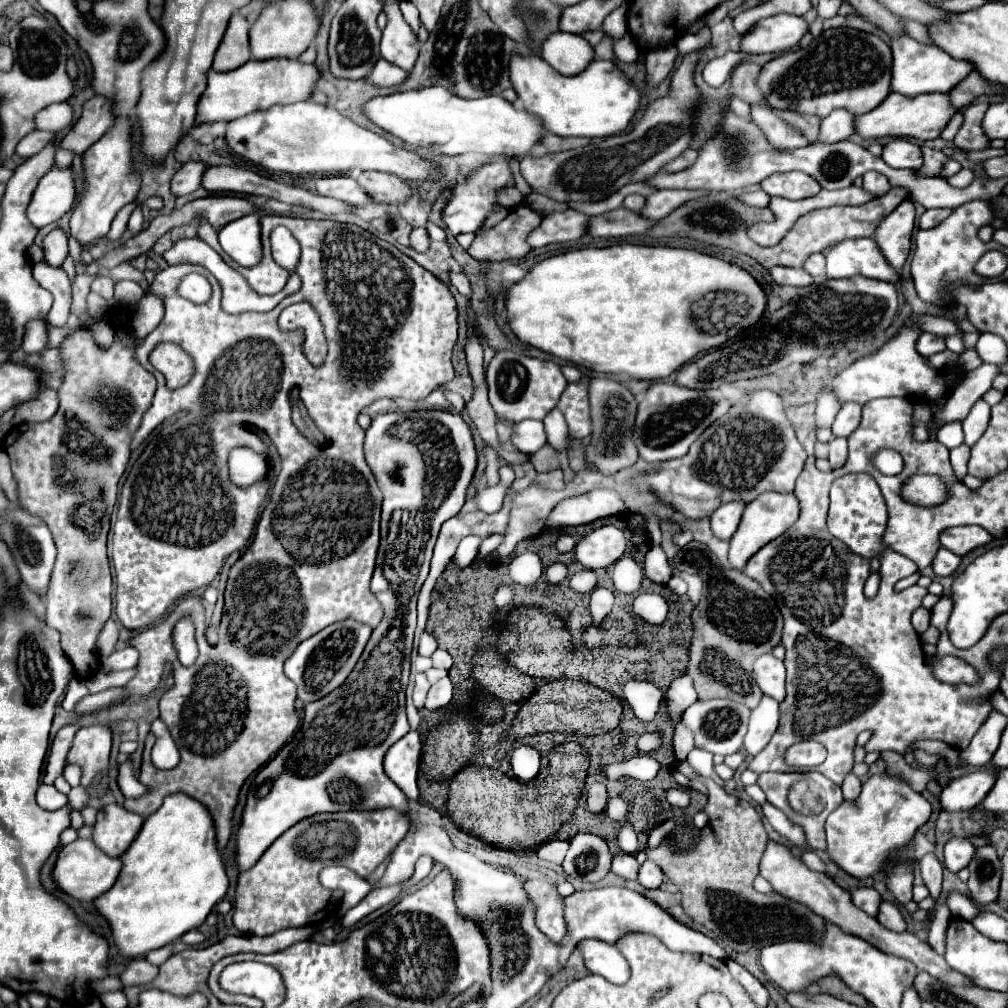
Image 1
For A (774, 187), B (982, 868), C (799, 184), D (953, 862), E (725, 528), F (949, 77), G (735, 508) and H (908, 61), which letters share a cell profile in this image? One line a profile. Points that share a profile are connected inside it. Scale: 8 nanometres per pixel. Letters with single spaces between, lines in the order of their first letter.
A C
B
D
E G
F H

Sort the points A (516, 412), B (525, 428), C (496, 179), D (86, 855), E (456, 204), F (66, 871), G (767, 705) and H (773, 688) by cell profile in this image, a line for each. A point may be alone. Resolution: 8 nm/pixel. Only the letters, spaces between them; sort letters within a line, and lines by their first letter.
A
B
C E
D F
G
H

